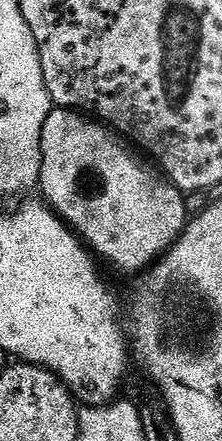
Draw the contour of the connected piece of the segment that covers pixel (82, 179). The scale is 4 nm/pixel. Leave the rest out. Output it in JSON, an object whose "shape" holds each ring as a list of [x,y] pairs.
{"shape":[[[53,108],[42,127],[40,154],[42,167],[38,189],[44,192],[43,200],[105,266],[113,265],[120,273],[140,275],[155,265],[180,238],[190,220],[185,194],[161,176],[147,160],[139,161],[135,157],[137,154],[113,130],[91,116],[74,109]]]}

